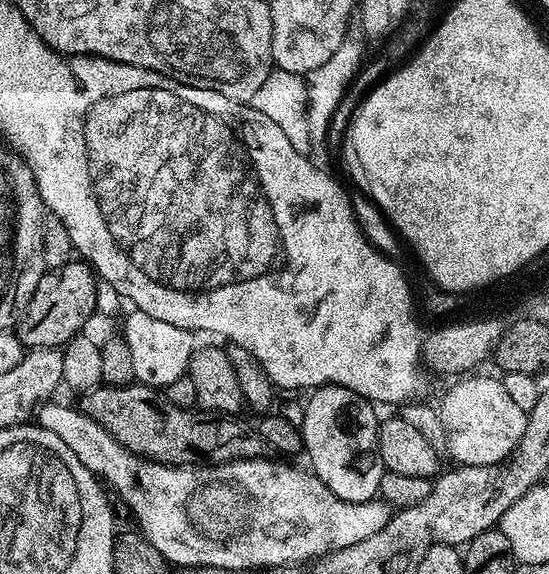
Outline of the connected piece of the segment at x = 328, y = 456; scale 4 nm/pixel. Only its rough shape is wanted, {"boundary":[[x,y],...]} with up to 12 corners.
{"boundary":[[347,384],[304,406],[312,473],[343,502],[385,472],[377,407]]}

